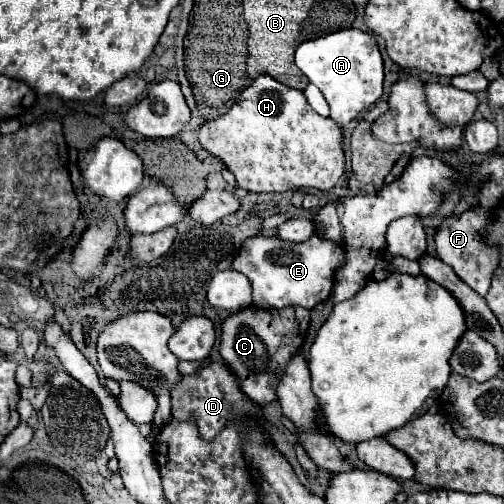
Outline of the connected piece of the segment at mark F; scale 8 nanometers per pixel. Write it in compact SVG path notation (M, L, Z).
M482 208L466 210L466 214L446 218L436 232L436 248L438 248L440 260L452 266L458 278L480 296L488 292L492 270L494 266L498 266L498 248L488 248L480 238L480 230L490 224L490 216L492 216L492 210L482 210Z

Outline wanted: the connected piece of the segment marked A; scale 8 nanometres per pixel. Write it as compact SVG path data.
M344 28L308 42L296 48L296 66L306 78L316 84L330 104L330 118L340 126L348 126L360 112L368 110L380 96L384 84L382 54L374 34L356 28Z

